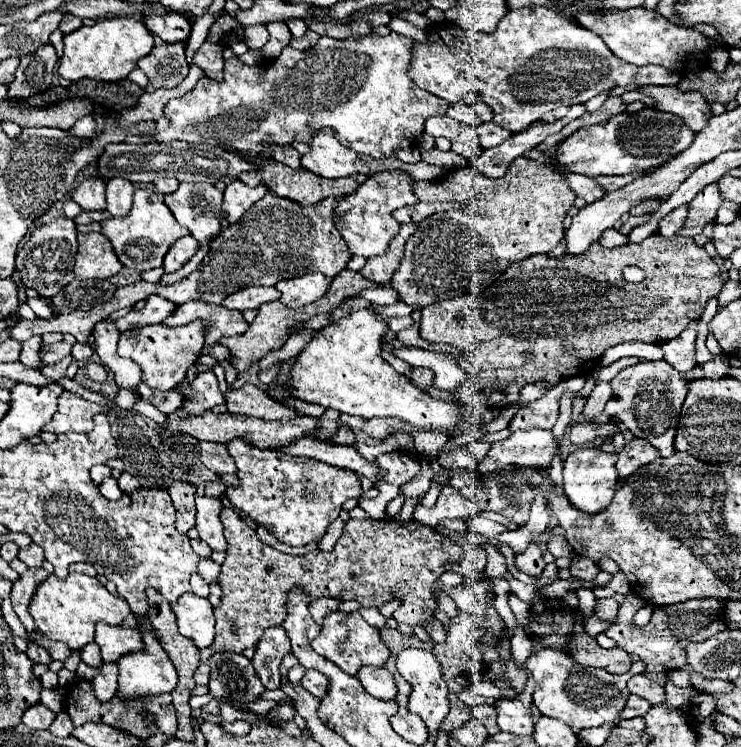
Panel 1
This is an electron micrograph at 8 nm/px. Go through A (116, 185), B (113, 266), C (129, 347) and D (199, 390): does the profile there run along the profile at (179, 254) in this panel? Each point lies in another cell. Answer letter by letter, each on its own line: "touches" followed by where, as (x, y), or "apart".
A: apart
B: apart
C: apart
D: apart

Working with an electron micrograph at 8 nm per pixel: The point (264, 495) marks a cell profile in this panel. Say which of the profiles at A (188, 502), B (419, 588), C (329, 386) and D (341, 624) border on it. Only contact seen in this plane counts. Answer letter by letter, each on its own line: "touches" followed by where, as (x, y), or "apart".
A: apart
B: touches (237, 511)
C: apart
D: apart

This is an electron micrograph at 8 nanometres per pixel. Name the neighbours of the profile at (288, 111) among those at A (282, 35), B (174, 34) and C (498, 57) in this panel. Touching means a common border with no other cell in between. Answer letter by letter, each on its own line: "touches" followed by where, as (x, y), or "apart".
A: touches (276, 57)
B: apart
C: touches (417, 85)

